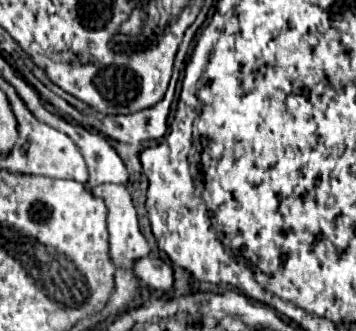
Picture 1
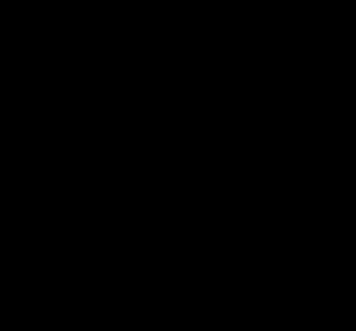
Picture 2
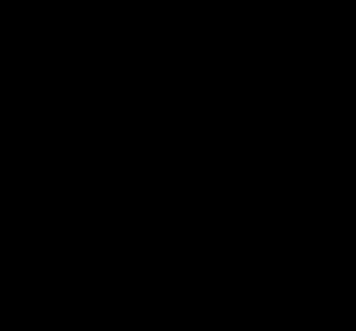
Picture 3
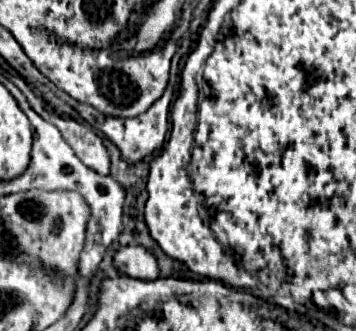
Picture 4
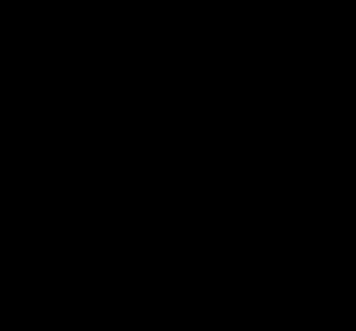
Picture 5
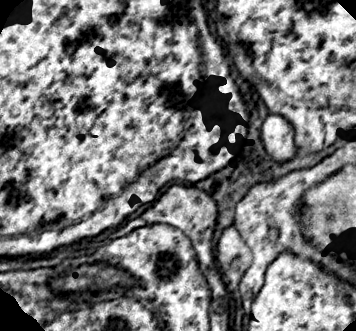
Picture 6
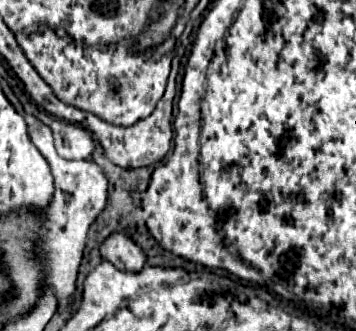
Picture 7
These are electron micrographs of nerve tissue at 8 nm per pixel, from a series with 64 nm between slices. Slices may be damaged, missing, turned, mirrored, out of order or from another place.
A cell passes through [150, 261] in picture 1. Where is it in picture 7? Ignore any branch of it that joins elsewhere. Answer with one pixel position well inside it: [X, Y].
[127, 256]

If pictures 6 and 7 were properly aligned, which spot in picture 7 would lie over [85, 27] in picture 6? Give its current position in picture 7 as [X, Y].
[342, 196]

